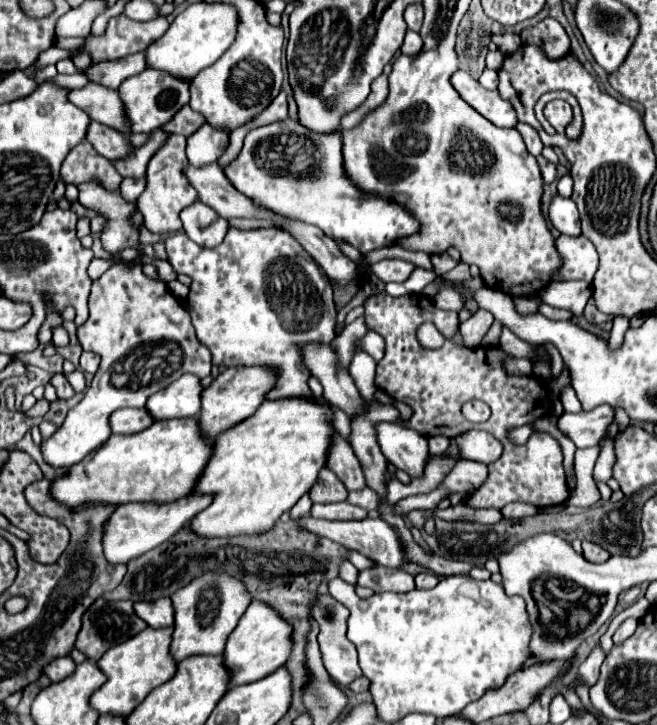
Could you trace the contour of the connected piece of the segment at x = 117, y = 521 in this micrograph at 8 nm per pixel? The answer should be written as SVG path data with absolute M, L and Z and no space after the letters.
M192 492L186 498L174 500L172 504L122 504L110 516L106 530L104 530L104 556L112 564L128 562L144 552L160 546L164 540L174 536L180 528L192 522L192 518L202 512L208 504L212 504L214 496Z

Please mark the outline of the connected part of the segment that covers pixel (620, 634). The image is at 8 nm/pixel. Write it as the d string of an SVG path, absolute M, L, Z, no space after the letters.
M636 618L624 620L624 622L620 624L620 628L616 630L616 634L614 634L614 644L622 644L624 640L628 640L628 638L634 634L636 626L638 626L638 620L636 620Z

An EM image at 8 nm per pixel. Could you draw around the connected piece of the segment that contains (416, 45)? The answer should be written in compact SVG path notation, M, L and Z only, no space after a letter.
M408 30L408 32L406 32L406 38L404 38L404 44L402 44L402 48L400 48L402 54L414 56L414 54L420 52L420 48L422 48L422 38L420 38L420 34Z

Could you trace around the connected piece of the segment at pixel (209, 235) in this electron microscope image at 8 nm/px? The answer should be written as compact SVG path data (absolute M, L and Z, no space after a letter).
M200 200L184 208L180 212L180 220L184 224L186 236L202 248L214 248L222 244L228 232L228 222L206 204L200 204Z

